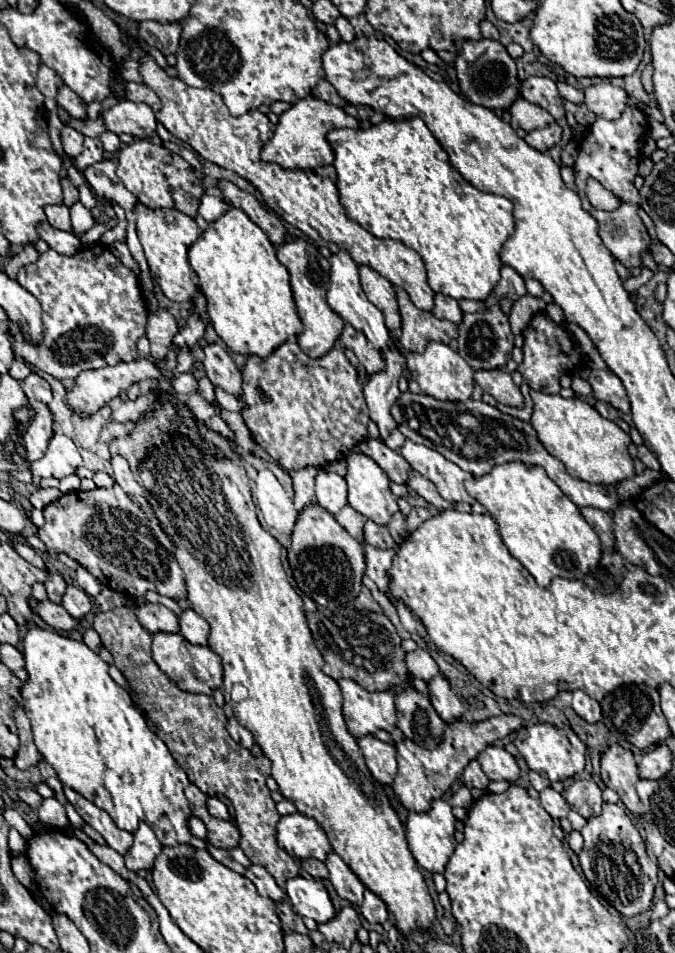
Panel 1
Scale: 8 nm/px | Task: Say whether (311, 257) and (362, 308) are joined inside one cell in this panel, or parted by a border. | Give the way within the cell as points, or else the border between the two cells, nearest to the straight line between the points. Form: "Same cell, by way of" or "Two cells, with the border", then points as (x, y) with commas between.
Two cells, with the border (329, 259), (330, 281), (328, 283), (326, 299), (329, 306), (346, 323)

